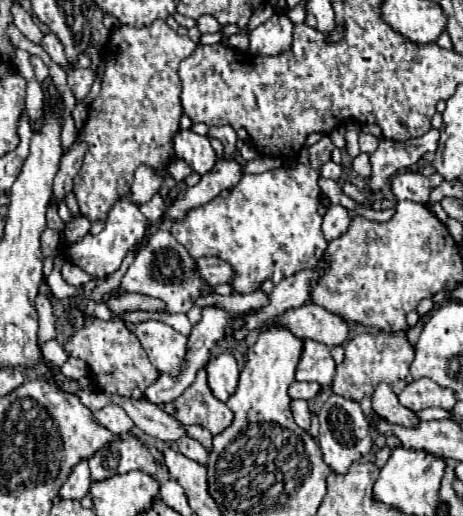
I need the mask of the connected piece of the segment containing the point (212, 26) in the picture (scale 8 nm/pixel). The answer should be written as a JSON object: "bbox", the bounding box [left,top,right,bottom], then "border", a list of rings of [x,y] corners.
{"bbox":[196,16,222,34],"border":[[[200,16],[196,28],[198,28],[202,34],[206,34],[206,32],[218,32],[222,26],[218,24],[218,20],[216,20],[214,16]]]}

